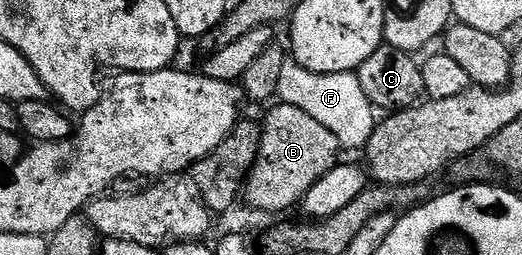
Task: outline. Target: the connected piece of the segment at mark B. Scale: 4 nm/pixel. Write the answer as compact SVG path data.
M281 104L271 105L270 108L266 119L260 122L260 152L250 175L246 177L244 202L266 214L282 214L293 206L295 209L308 188L312 188L312 184L316 184L316 180L320 180L320 176L327 174L332 167L339 165L340 147L336 136L332 136L324 124L312 120L308 112Z

